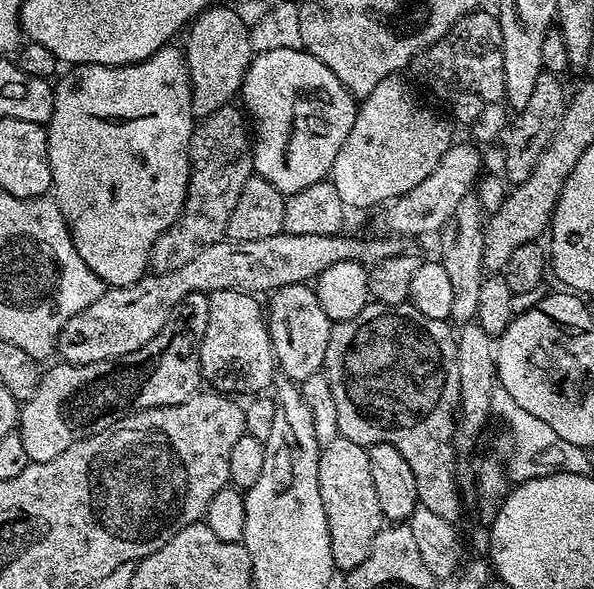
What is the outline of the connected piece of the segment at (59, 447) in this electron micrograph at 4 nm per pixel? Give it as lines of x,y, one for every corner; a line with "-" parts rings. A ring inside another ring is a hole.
192,293
187,299
179,299
159,335
151,339
139,351
131,351
131,355
123,355
114,361
100,361
86,365
70,365
56,363
46,368
41,375
39,387
35,387
35,395
27,399
19,409
19,432
23,439
23,447
27,450
30,462
47,463
55,459
55,455
63,455
71,443
82,441
111,429
130,413
138,413
141,409
154,409
178,405
194,397
202,388
201,344
207,331
207,315
209,314
209,294

